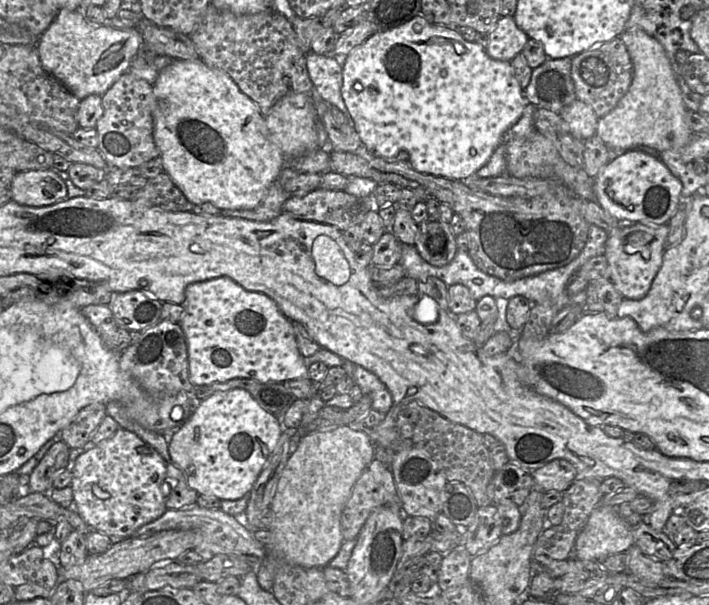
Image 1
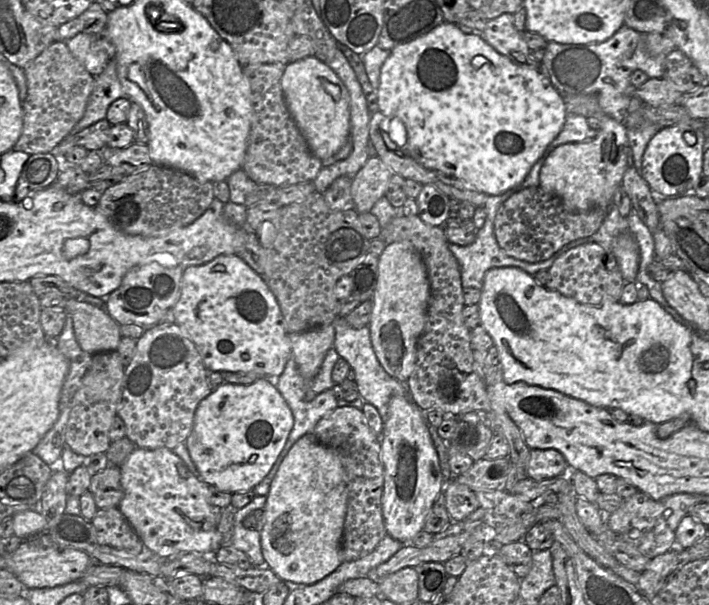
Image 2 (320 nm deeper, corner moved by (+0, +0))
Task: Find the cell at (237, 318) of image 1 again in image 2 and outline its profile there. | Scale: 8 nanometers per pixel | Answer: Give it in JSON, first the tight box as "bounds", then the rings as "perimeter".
{"bounds":[173,254,291,386],"perimeter":[[[238,254],[219,255],[205,264],[198,266],[188,266],[185,268],[181,278],[180,295],[177,302],[173,306],[173,311],[175,315],[175,324],[179,325],[192,340],[202,358],[202,362],[206,369],[216,372],[258,374],[260,376],[275,379],[277,386],[277,377],[283,372],[286,362],[291,356],[291,344],[288,333],[285,330],[285,322],[276,297],[268,285],[259,274],[257,274],[239,257]]]}

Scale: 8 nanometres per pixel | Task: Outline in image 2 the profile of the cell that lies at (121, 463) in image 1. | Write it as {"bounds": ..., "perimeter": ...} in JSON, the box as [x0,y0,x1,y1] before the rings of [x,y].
{"bounds":[118,447,222,559],"perimeter":[[[137,447],[118,465],[124,496],[118,505],[145,548],[161,559],[169,559],[186,553],[214,554],[222,545],[218,530],[222,509],[209,503],[209,486],[196,478],[183,460],[167,448],[144,449]]]}

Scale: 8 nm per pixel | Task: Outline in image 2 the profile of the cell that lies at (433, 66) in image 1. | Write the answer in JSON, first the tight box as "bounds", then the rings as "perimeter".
{"bounds":[377,21,567,195],"perimeter":[[[446,21],[428,33],[408,43],[396,46],[390,51],[388,58],[381,67],[377,96],[377,112],[401,122],[407,135],[405,147],[418,162],[427,168],[461,180],[486,195],[500,195],[520,185],[535,162],[544,154],[547,146],[559,134],[567,115],[563,97],[555,89],[545,73],[537,69],[514,64],[490,46],[482,38],[481,33],[464,34],[456,24]]]}

